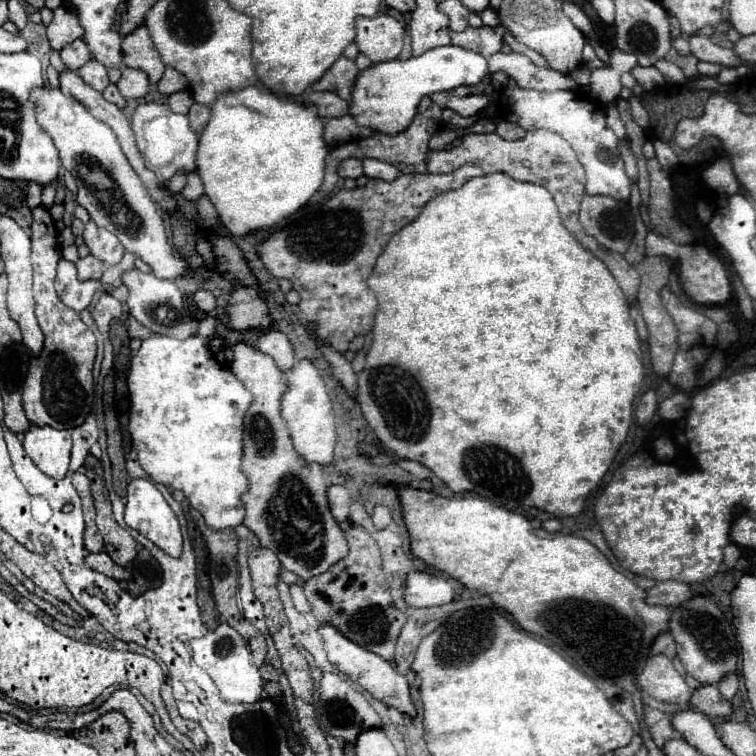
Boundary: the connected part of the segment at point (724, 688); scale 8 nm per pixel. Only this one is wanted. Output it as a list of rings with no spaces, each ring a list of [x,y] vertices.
[[[728,675],[728,677],[718,685],[718,689],[720,689],[720,693],[722,693],[724,699],[732,699],[732,697],[736,695],[736,691],[738,691],[738,677],[736,677],[736,675]]]

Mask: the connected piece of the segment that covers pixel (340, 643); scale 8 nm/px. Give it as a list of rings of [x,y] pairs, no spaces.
[[[318,629],[318,633],[322,635],[324,639],[324,647],[326,647],[326,653],[328,653],[328,661],[344,675],[348,675],[352,681],[356,681],[358,685],[362,685],[368,693],[372,693],[376,699],[384,701],[386,705],[390,707],[396,707],[398,711],[406,713],[408,717],[414,717],[416,715],[416,709],[412,705],[412,699],[410,699],[410,691],[408,691],[408,681],[404,679],[404,675],[400,675],[394,665],[390,665],[386,659],[382,659],[380,655],[360,647],[358,643],[350,641],[346,635],[340,633],[340,629]]]

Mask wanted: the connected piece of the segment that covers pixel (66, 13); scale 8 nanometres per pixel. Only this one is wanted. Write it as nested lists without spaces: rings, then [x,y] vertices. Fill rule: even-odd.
[[[62,5],[54,11],[54,19],[48,25],[48,41],[50,47],[56,51],[62,51],[68,43],[82,37],[82,27],[78,25],[78,17],[74,17],[74,11],[70,5]]]

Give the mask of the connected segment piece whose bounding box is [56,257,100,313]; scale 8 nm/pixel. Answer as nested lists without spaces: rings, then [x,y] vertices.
[[[60,259],[58,261],[58,275],[56,275],[56,291],[58,291],[58,297],[64,305],[68,305],[70,309],[74,311],[84,311],[96,289],[100,287],[100,281],[80,281],[78,275],[76,275],[76,265],[68,259]]]

